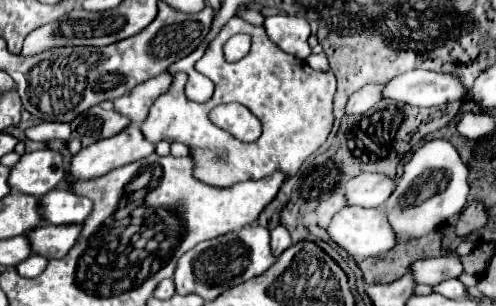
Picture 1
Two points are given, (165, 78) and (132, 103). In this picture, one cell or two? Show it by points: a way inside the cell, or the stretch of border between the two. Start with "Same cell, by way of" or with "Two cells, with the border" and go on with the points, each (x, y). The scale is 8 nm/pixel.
Same cell, by way of (147, 92)

